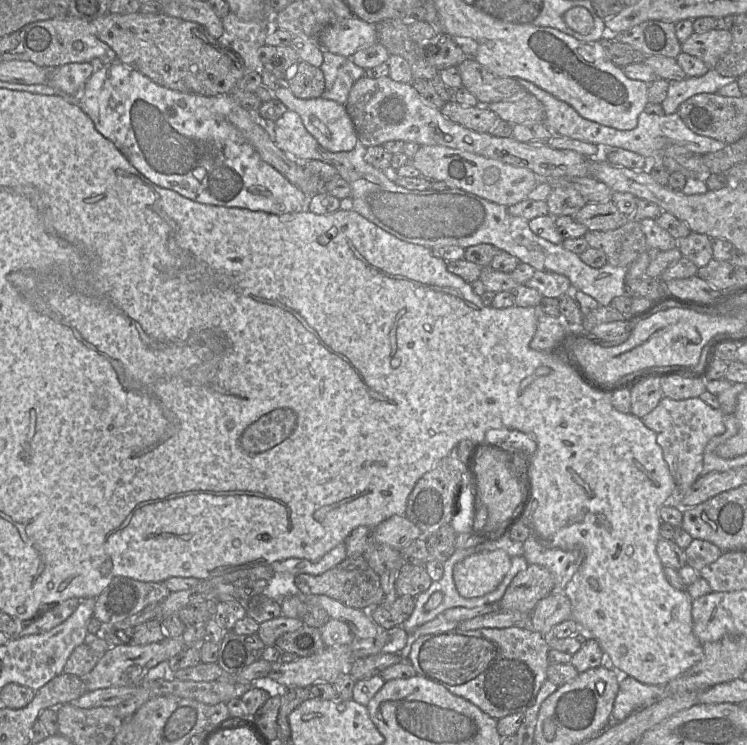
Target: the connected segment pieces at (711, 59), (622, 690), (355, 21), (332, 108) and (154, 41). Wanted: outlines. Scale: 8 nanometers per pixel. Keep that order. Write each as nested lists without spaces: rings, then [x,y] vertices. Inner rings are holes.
[[[713,29],[705,33],[694,32],[681,44],[681,50],[702,60],[710,69],[714,69],[730,49],[731,43],[730,30]]]
[[[631,676],[619,682],[619,690],[614,701],[611,724],[622,722],[632,713],[658,700],[665,685],[646,685]]]
[[[352,16],[326,27],[318,37],[323,50],[350,58],[360,49],[377,42],[375,24]]]
[[[286,84],[280,86],[273,94],[275,98],[285,104],[288,110],[299,114],[306,130],[324,149],[330,152],[344,152],[350,151],[358,145],[357,133],[345,105],[323,97],[297,98]]]
[[[140,11],[131,14],[107,13],[91,22],[97,37],[116,54],[116,61],[132,67],[155,83],[179,92],[205,96],[228,94],[237,88],[238,81],[246,74],[242,58],[223,47],[202,25],[164,13],[152,14]]]

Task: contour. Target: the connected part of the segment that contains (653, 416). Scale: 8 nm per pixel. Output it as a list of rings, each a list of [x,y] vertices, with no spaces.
[[[663,397],[659,404],[642,419],[656,434],[664,460],[676,485],[676,496],[685,494],[702,475],[704,450],[709,440],[725,432],[724,413],[704,403],[699,397],[672,400]]]

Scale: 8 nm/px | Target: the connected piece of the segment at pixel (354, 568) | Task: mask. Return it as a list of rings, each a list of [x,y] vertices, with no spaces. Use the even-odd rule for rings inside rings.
[[[363,556],[346,557],[338,565],[320,575],[298,574],[294,578],[294,583],[304,595],[325,595],[355,609],[368,611],[386,600],[379,575]]]

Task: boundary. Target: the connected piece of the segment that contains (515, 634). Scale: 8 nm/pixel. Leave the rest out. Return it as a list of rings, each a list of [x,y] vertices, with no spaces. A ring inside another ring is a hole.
[[[530,627],[482,628],[462,630],[455,628],[411,638],[405,651],[405,658],[417,674],[447,688],[452,694],[460,696],[479,707],[490,717],[499,720],[508,715],[524,714],[536,701],[537,694],[547,680],[549,666],[549,636],[544,636]]]

